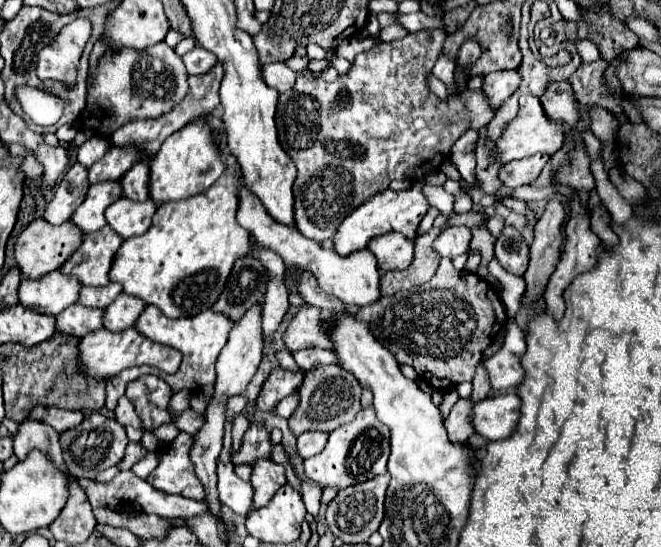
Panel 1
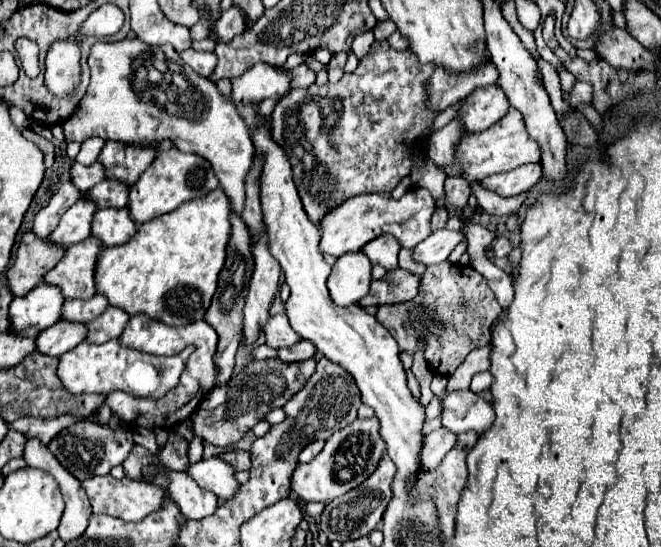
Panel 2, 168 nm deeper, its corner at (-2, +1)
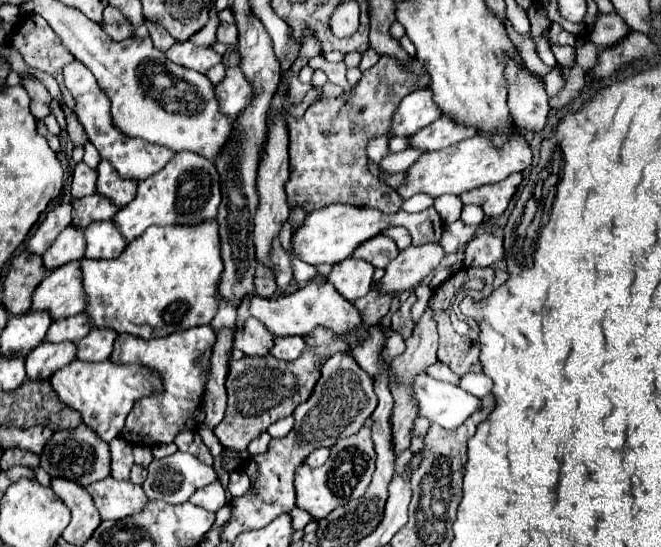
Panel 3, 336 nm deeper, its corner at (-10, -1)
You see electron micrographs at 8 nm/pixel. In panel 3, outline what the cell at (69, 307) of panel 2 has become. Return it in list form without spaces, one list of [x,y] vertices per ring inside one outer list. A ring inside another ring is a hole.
[[[75,314],[69,316],[67,320],[57,320],[55,324],[51,324],[51,328],[47,330],[43,342],[79,342],[81,338],[85,338],[91,330],[91,324],[87,324],[83,314]]]

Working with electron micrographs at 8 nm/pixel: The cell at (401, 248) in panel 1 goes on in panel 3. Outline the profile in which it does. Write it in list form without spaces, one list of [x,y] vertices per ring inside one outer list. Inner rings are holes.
[[[377,234],[377,236],[365,240],[363,244],[359,244],[351,256],[365,260],[365,262],[371,262],[375,268],[387,268],[387,264],[397,254],[399,254],[399,250],[397,250],[395,242],[383,234]]]

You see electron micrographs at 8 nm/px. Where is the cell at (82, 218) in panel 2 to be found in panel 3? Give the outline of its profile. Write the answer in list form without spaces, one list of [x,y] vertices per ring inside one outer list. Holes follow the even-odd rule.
[[[67,226],[57,240],[53,242],[53,246],[41,256],[43,258],[43,266],[47,270],[55,270],[67,262],[73,260],[81,260],[85,252],[85,240],[83,240],[83,230],[79,228],[71,228]]]

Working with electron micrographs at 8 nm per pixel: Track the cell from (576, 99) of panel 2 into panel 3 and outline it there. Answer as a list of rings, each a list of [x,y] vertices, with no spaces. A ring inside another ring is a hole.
[[[553,70],[544,76],[547,93],[550,96],[556,95],[564,86],[564,79],[559,71]]]

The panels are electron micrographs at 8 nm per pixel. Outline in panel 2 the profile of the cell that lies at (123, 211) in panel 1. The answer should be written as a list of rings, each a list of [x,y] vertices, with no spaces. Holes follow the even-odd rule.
[[[105,208],[93,218],[93,236],[101,238],[105,246],[117,246],[131,240],[137,232],[137,222],[131,218],[129,208]]]

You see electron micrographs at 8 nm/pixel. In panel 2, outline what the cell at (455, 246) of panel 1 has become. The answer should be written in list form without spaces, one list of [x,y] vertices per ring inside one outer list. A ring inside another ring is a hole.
[[[437,230],[429,238],[425,238],[419,246],[413,248],[413,258],[423,264],[441,264],[447,262],[453,248],[463,240],[463,232],[453,230]]]

